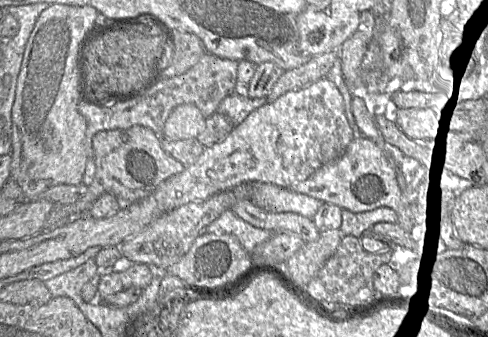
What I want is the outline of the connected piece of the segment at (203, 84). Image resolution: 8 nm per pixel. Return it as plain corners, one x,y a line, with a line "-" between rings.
205,52
199,61
183,74
160,79
152,88
132,100
100,108
80,99
78,110
86,122
85,151
88,159
93,159
92,140
99,131
126,130
132,126
141,125
161,135
170,112
184,103
194,104
205,118
209,117
217,111
219,103
235,91
237,63

